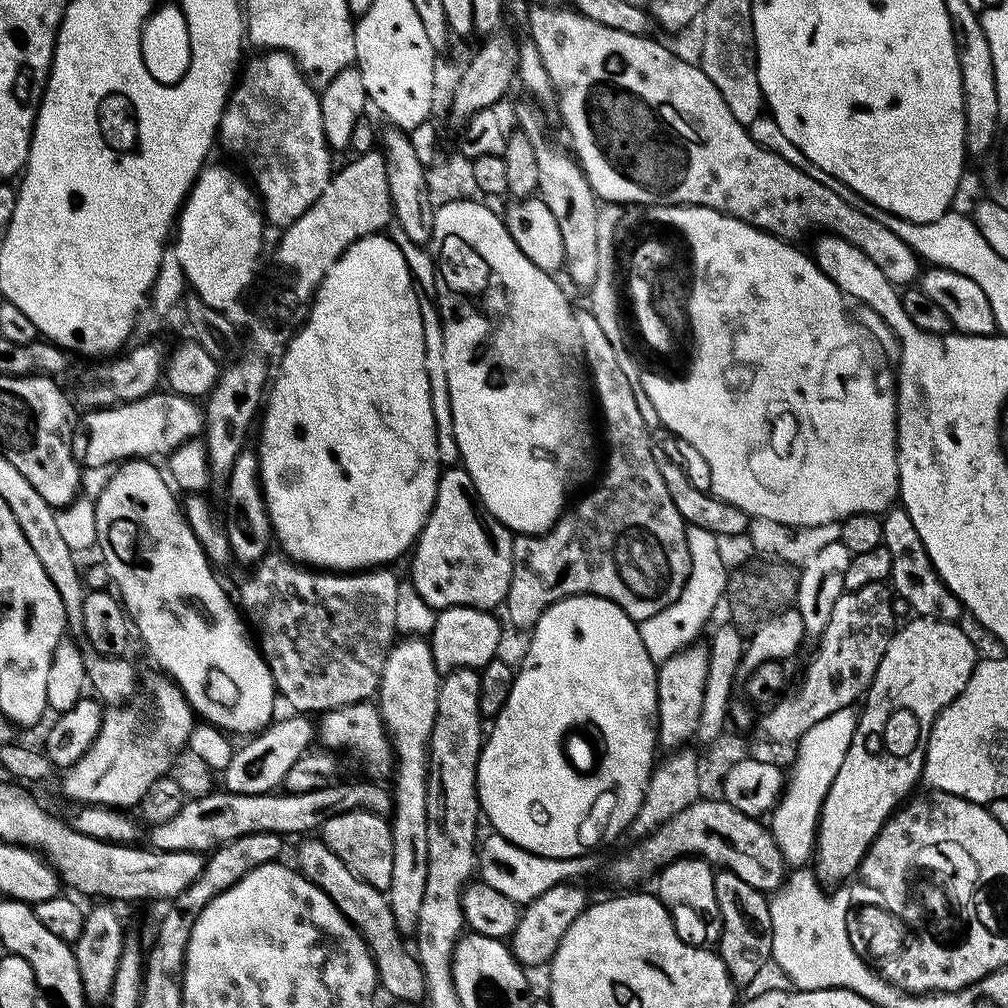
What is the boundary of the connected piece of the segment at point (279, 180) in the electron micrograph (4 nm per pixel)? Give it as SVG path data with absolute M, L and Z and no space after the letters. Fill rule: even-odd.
M265 51L256 55L260 56L243 65L232 91L228 93L228 105L224 107L218 129L218 144L240 159L239 167L246 173L258 197L265 221L269 225L277 224L277 229L283 230L302 218L302 214L314 206L318 194L326 190L334 171L334 156L323 132L317 89L308 83L296 60L283 51Z

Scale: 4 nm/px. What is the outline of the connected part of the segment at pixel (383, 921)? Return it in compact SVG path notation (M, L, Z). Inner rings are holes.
M321 839L302 841L294 862L300 874L322 889L363 937L368 953L375 962L379 987L404 1002L423 1003L427 997L426 972L419 966L411 951L406 951L396 924L396 914L390 910L387 895L348 870L344 862Z

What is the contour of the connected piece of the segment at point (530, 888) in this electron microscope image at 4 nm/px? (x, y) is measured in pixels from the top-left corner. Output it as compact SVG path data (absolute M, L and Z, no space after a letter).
M490 832L480 842L478 848L478 872L481 881L499 890L517 904L525 904L540 893L544 893L554 884L569 880L576 880L590 868L589 857L572 857L570 859L548 859L542 855L535 855L530 851L522 850L500 835Z

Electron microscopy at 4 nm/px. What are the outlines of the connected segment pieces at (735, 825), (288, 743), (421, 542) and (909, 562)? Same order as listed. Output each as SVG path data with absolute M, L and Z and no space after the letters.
M699 798L645 833L629 852L614 857L608 864L608 876L616 884L636 886L650 870L654 872L670 861L695 856L715 867L733 872L759 892L772 894L784 882L786 861L771 831L760 823L757 817L742 814L722 798Z
M292 712L282 719L275 719L268 727L253 735L240 748L235 747L224 769L221 769L223 789L232 793L265 794L277 789L282 778L314 740L314 724L305 713Z
M448 466L441 471L432 511L410 552L411 586L435 610L462 604L492 610L495 604L503 605L510 586L513 533L486 511L471 486L470 474L462 466Z
M893 506L883 513L882 519L884 522L882 547L890 550L891 587L904 588L904 600L916 611L913 613L917 617L959 621L961 619L959 616L962 616L960 600L944 585L942 578L934 570L922 546L922 538L918 538L918 530L914 530L914 522L910 522L910 514L906 514L902 506Z

